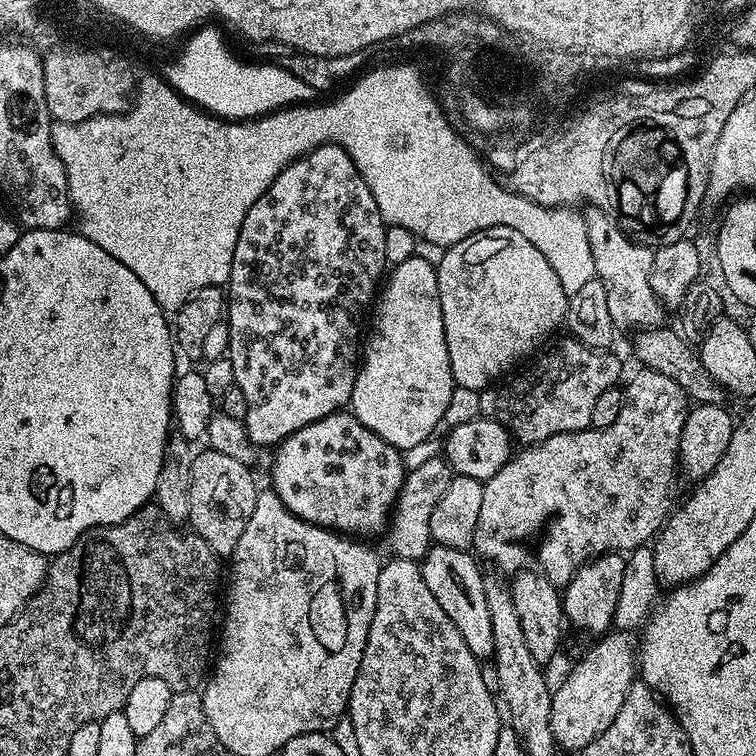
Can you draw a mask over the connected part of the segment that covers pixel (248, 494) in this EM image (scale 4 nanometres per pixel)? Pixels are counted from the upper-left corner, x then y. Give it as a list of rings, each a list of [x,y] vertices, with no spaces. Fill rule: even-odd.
[[[209,447],[203,451],[197,451],[192,458],[190,514],[187,523],[191,531],[197,532],[217,556],[228,558],[238,546],[238,538],[242,538],[242,530],[246,530],[246,522],[250,522],[250,514],[254,514],[258,485],[252,477],[253,469],[238,462],[238,458],[230,458],[230,454],[222,454]]]

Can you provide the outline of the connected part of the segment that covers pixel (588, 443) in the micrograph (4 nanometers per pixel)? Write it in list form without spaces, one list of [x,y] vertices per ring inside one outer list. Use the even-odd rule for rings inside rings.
[[[641,367],[639,371],[633,374],[632,381],[628,385],[627,383],[623,385],[624,401],[621,404],[618,418],[610,426],[605,429],[590,427],[582,432],[559,432],[553,436],[544,436],[541,444],[536,444],[533,448],[526,449],[525,452],[517,451],[506,462],[506,466],[502,466],[502,470],[494,474],[494,478],[484,481],[482,511],[478,514],[478,526],[474,530],[472,543],[477,557],[485,556],[488,560],[541,560],[544,563],[542,571],[545,578],[552,584],[563,586],[570,582],[570,578],[574,578],[574,574],[584,563],[593,560],[595,556],[605,556],[608,552],[631,554],[637,548],[645,547],[659,533],[664,526],[664,521],[668,519],[674,508],[672,487],[676,484],[676,472],[678,476],[682,426],[688,417],[690,401],[685,396],[682,386],[674,382],[674,378],[666,378],[666,374],[658,374],[646,367]]]

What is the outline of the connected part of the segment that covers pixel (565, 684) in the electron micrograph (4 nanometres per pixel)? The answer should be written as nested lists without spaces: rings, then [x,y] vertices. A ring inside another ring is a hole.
[[[612,630],[599,637],[593,643],[596,645],[569,670],[568,677],[560,685],[555,685],[552,693],[552,728],[561,749],[579,750],[586,747],[604,733],[614,718],[618,718],[618,710],[622,710],[622,702],[626,702],[626,694],[638,676],[638,652],[632,649],[632,640],[628,636],[631,635],[627,631]]]

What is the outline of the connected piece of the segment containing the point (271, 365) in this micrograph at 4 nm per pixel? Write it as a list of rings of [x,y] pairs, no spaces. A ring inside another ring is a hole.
[[[323,144],[299,156],[286,170],[274,178],[274,182],[250,206],[246,218],[242,222],[242,230],[238,234],[238,246],[234,246],[234,262],[230,266],[230,278],[226,285],[226,321],[229,328],[228,361],[234,366],[235,387],[242,390],[246,397],[246,414],[243,421],[248,436],[257,449],[271,449],[280,445],[292,432],[297,432],[315,420],[321,420],[341,411],[351,401],[358,365],[362,360],[362,332],[364,311],[373,303],[378,292],[378,285],[389,267],[386,258],[386,225],[378,210],[378,202],[374,202],[374,194],[370,194],[370,186],[362,178],[362,174],[354,166],[350,154],[337,144]]]

